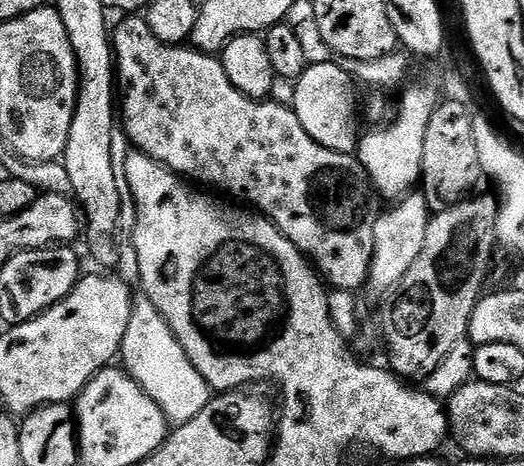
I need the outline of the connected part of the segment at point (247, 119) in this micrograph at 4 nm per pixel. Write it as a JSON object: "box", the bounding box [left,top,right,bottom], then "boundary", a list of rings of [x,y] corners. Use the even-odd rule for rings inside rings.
{"box":[111,16,381,292],"boundary":[[[123,16],[118,20],[120,22],[117,23],[116,26],[114,23],[113,26],[111,48],[115,51],[117,102],[121,107],[121,130],[122,133],[123,130],[127,133],[128,140],[135,145],[132,147],[134,147],[138,153],[157,160],[162,166],[167,167],[167,169],[173,171],[174,174],[178,174],[179,177],[184,180],[190,180],[192,183],[204,182],[205,185],[212,186],[212,188],[207,187],[212,191],[224,190],[225,193],[232,194],[235,198],[240,198],[240,200],[243,201],[240,203],[254,208],[258,213],[262,214],[264,218],[270,220],[272,224],[313,263],[316,271],[318,271],[334,289],[359,292],[362,286],[366,287],[371,277],[373,228],[379,219],[381,206],[378,206],[380,203],[373,193],[371,177],[365,172],[365,168],[359,162],[358,157],[356,157],[354,153],[342,154],[341,152],[330,151],[329,148],[325,148],[319,144],[317,140],[313,140],[312,136],[309,136],[309,134],[305,132],[305,128],[302,126],[301,121],[298,120],[294,109],[292,109],[290,105],[286,104],[286,106],[282,106],[281,103],[275,102],[276,100],[247,98],[237,88],[233,88],[229,76],[225,76],[225,68],[218,57],[203,54],[199,50],[188,48],[186,45],[170,46],[161,40],[157,40],[157,36],[153,36],[153,32],[149,32],[149,24],[147,23],[146,17]]]}

